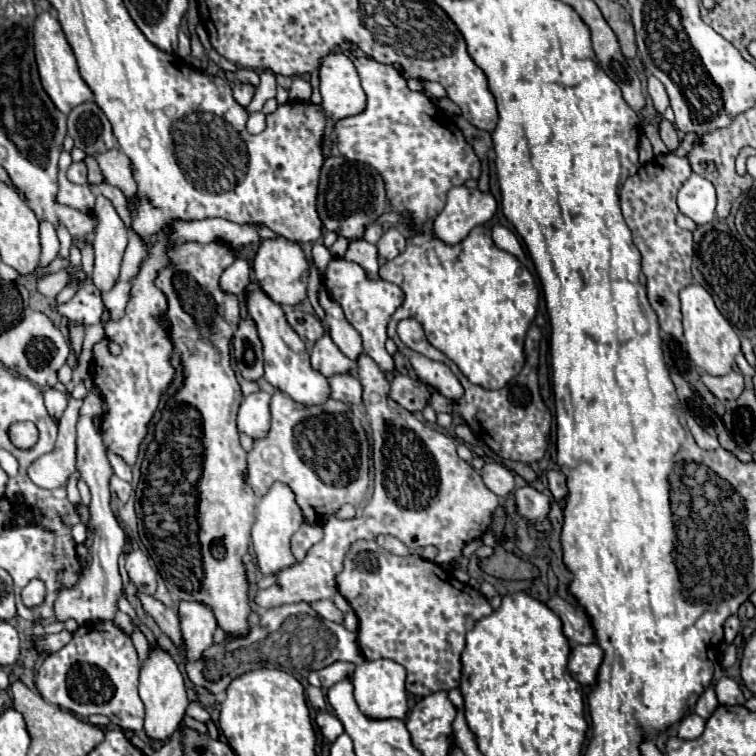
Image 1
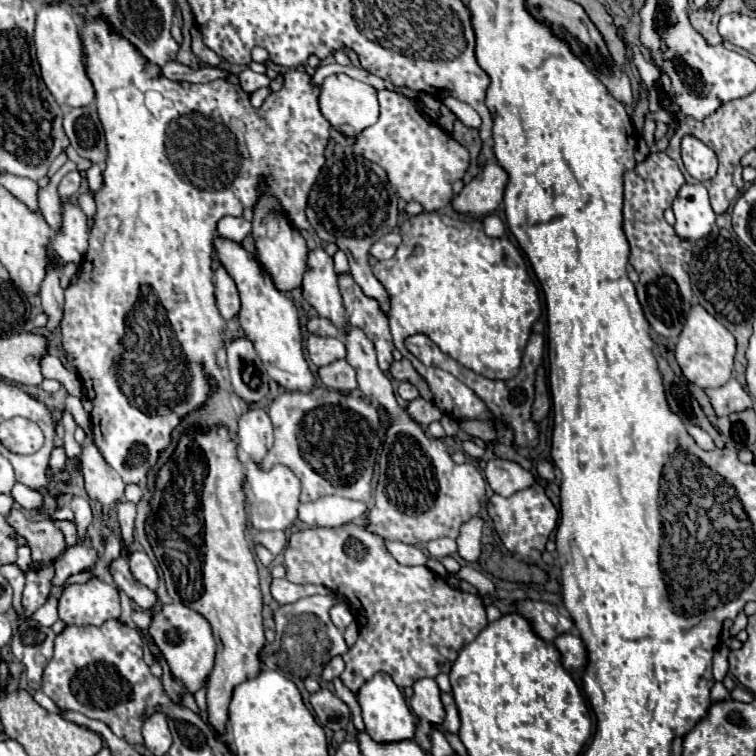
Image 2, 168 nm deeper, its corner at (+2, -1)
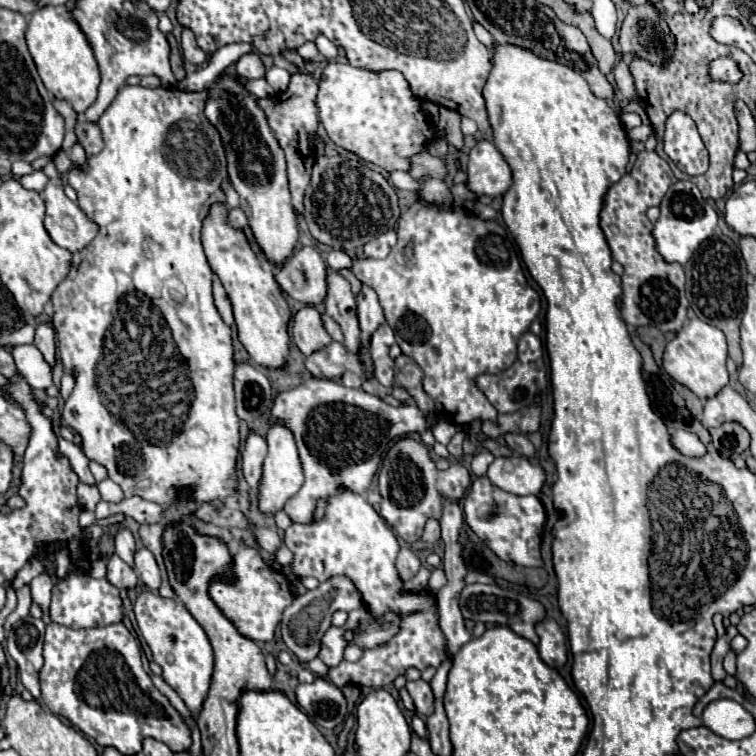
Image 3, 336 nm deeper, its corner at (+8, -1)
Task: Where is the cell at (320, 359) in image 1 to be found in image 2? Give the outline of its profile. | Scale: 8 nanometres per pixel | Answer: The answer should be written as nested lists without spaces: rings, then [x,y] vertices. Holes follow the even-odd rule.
[[[310,335],[308,337],[308,355],[314,365],[328,365],[340,357],[346,357],[346,347],[340,339],[334,337],[320,337]]]

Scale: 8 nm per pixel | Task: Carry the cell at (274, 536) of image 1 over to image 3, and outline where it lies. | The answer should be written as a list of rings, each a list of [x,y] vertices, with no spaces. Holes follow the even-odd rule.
[[[274,425],[272,429],[268,429],[266,441],[268,441],[268,455],[262,465],[262,479],[258,487],[258,511],[264,515],[274,515],[276,511],[282,511],[286,501],[298,493],[304,481],[304,475],[302,475],[302,465],[298,459],[294,437],[286,427]]]

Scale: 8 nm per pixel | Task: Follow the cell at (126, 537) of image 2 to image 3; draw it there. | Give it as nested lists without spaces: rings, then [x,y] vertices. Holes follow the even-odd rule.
[[[120,527],[114,535],[116,541],[116,553],[118,557],[122,557],[128,565],[132,565],[132,557],[134,557],[134,535],[128,527]]]

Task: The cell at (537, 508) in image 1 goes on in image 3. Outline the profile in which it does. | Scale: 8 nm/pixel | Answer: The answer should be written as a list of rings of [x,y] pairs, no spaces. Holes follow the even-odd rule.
[[[476,477],[464,497],[464,519],[500,559],[524,567],[542,567],[540,537],[546,523],[546,511],[536,495],[512,495],[494,487],[486,477]]]

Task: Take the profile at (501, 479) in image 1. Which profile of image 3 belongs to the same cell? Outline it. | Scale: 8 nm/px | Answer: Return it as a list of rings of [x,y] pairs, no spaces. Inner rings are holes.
[[[498,457],[488,467],[486,477],[492,485],[514,495],[538,495],[544,483],[542,467],[524,457]]]

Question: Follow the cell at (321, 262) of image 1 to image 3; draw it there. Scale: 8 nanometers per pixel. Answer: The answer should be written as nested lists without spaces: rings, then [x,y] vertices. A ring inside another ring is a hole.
[[[300,247],[294,255],[276,271],[276,281],[282,291],[304,305],[320,305],[326,299],[326,263],[316,247]],[[282,271],[286,275],[282,275]],[[286,277],[292,291],[284,289],[280,279]]]

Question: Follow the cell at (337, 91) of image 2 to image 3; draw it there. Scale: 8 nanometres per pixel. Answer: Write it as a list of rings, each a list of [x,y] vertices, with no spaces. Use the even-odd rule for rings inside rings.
[[[330,63],[320,79],[318,117],[328,137],[342,149],[348,149],[386,171],[410,167],[408,157],[430,143],[430,119],[412,95],[410,85],[398,71],[364,71],[352,65]]]

